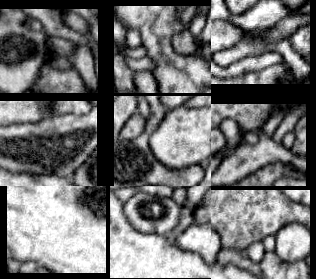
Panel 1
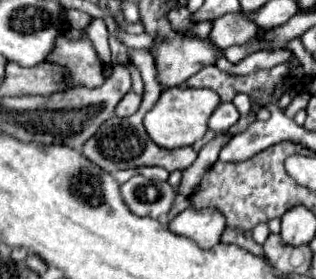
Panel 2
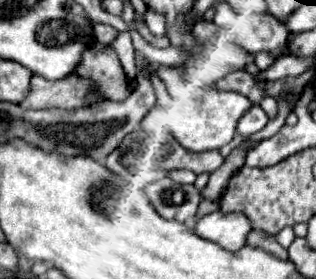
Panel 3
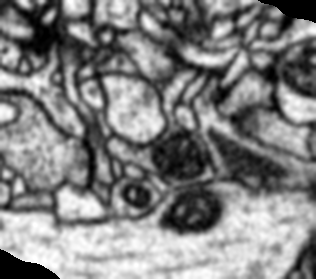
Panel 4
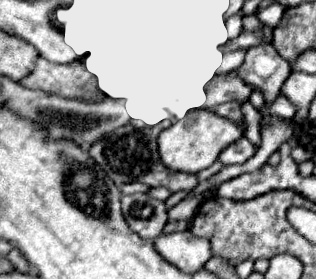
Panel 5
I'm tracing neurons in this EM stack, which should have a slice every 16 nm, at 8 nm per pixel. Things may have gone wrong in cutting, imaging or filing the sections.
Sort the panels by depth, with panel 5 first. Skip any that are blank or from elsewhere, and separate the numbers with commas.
5, 4, 3, 2, 1

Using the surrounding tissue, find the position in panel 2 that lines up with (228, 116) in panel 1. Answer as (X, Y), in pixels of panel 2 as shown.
(241, 91)

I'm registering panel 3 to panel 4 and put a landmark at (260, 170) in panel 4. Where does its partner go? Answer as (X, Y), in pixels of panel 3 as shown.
(64, 136)

